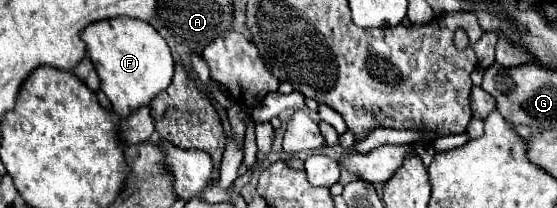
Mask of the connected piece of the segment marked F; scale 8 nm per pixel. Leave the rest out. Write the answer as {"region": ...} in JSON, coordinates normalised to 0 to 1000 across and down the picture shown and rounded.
{"region":[[[232,77],[167,106],[145,144],[145,192],[156,212],[156,260],[181,375],[181,433],[217,567],[253,510],[268,510],[282,452],[303,423],[311,375],[307,240],[268,106]]]}

